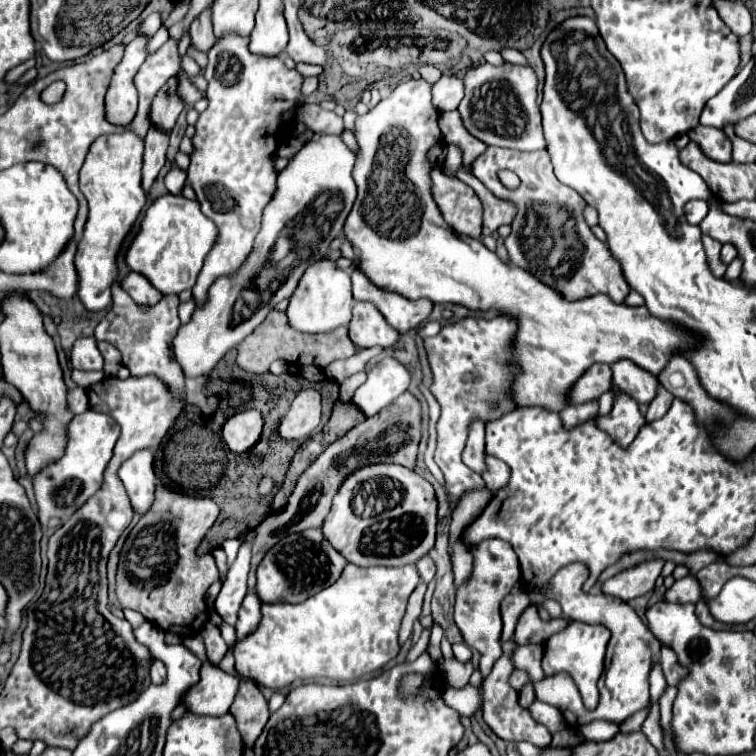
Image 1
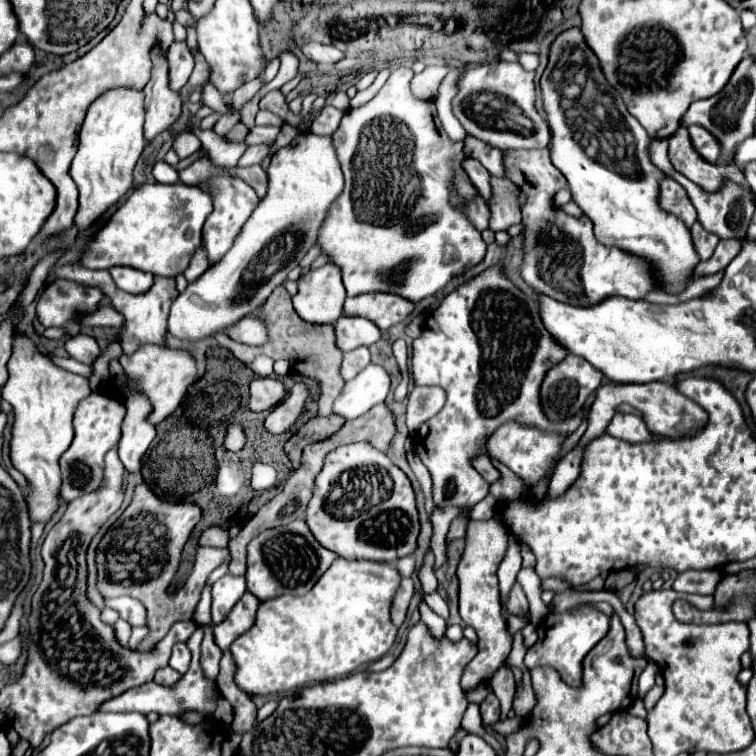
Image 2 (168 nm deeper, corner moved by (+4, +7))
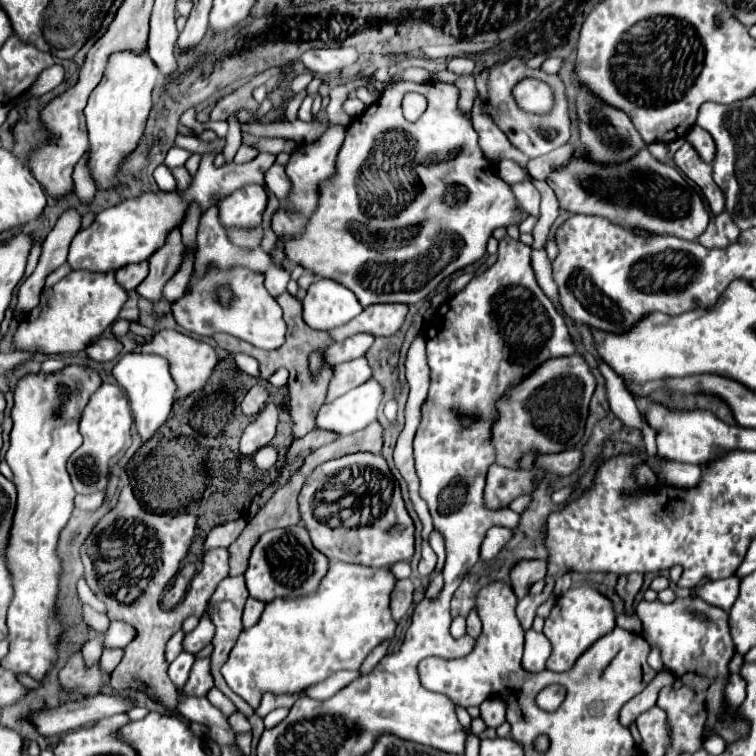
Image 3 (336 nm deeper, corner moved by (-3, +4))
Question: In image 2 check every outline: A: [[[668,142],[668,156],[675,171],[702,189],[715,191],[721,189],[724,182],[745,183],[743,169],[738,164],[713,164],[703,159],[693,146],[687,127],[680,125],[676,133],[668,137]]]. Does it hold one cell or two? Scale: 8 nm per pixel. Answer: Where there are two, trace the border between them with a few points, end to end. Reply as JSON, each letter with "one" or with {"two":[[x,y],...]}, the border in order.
{"A":"one"}

